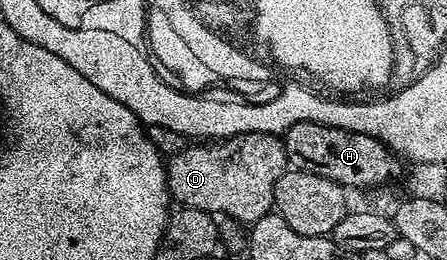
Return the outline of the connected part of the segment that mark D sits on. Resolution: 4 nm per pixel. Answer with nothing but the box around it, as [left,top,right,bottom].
[166,131,288,223]

